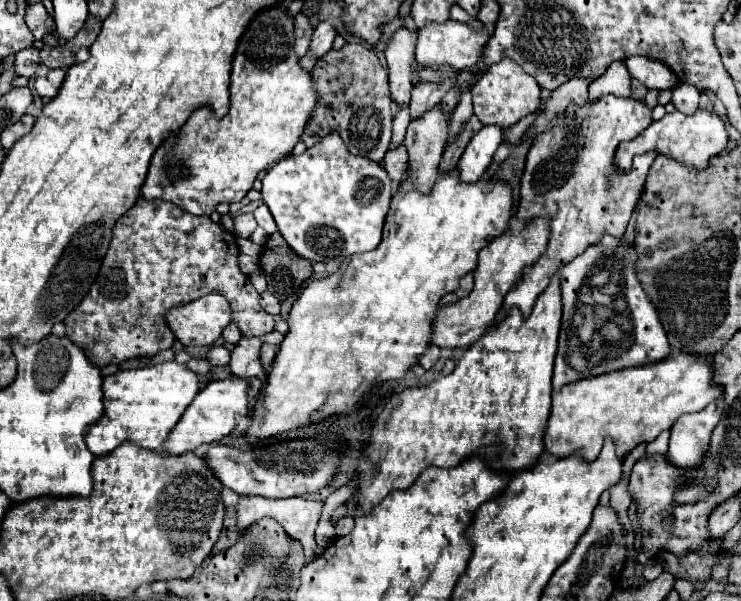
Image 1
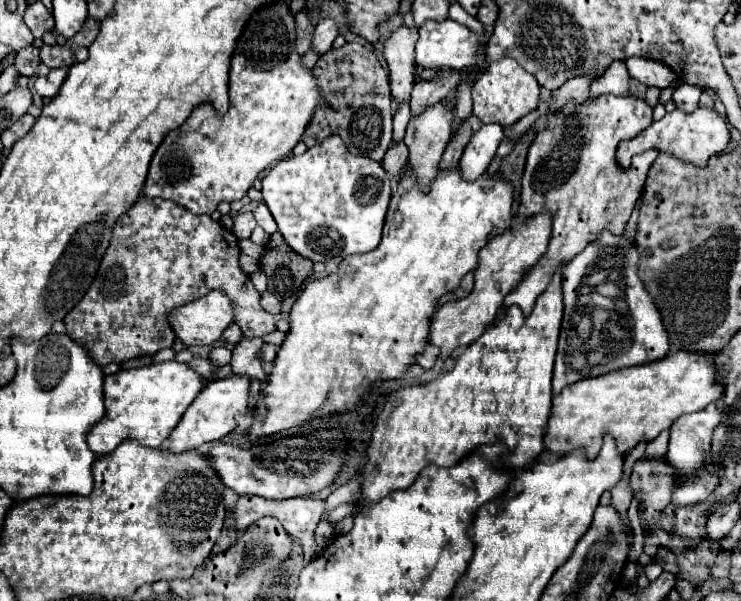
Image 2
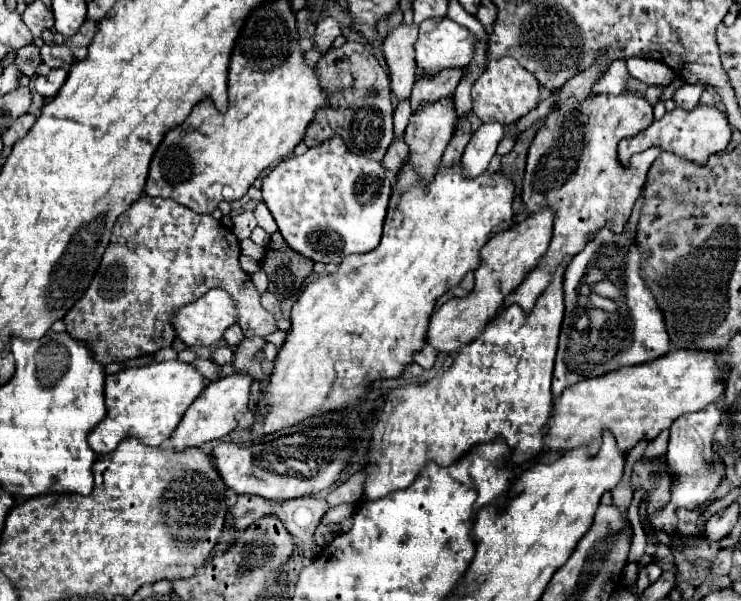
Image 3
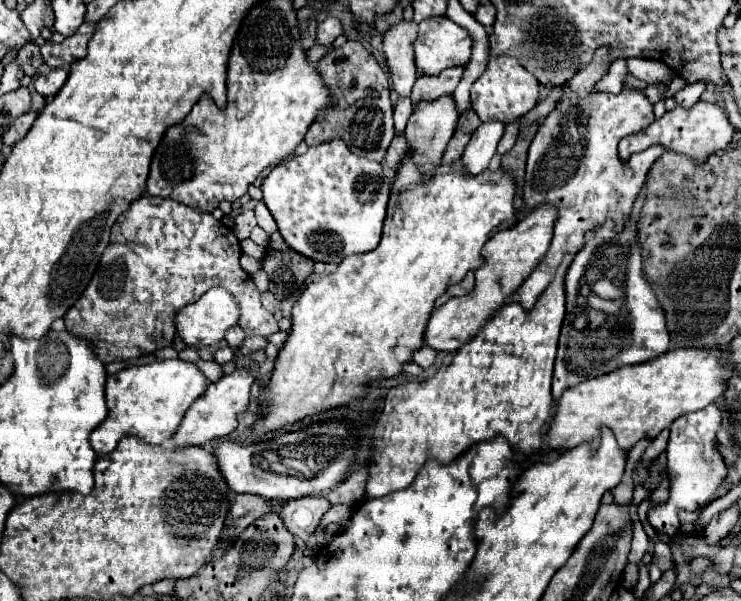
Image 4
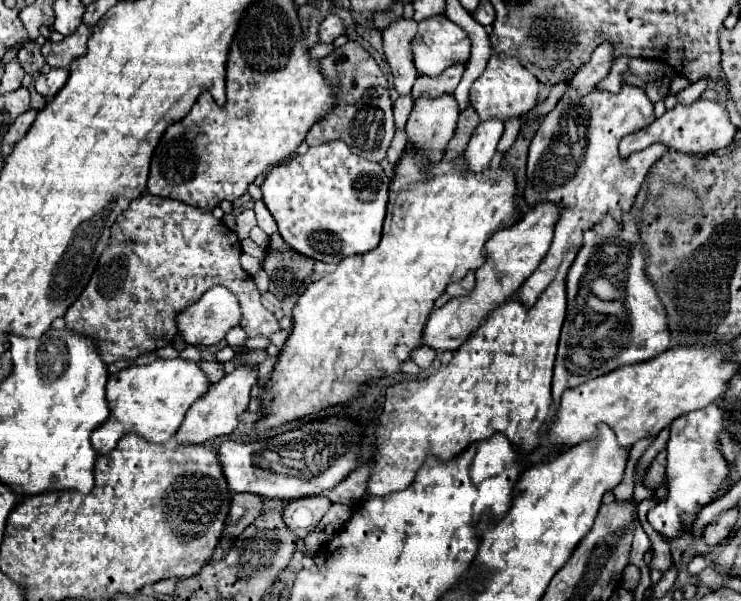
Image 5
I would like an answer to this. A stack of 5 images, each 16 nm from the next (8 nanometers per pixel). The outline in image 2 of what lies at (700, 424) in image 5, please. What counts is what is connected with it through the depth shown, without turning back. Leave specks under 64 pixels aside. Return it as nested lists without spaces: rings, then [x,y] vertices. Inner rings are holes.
[[[704,408],[704,410],[696,412],[696,414],[684,414],[672,424],[672,428],[670,428],[670,448],[668,448],[666,458],[682,474],[682,480],[680,480],[680,484],[676,486],[676,490],[672,494],[672,504],[664,510],[664,514],[658,520],[658,524],[662,528],[670,530],[674,526],[674,520],[676,520],[674,518],[674,508],[698,504],[698,502],[706,500],[714,492],[718,480],[716,480],[716,476],[710,476],[708,472],[704,472],[702,464],[704,464],[704,460],[708,460],[712,432],[718,426],[718,422],[720,422],[718,408]]]

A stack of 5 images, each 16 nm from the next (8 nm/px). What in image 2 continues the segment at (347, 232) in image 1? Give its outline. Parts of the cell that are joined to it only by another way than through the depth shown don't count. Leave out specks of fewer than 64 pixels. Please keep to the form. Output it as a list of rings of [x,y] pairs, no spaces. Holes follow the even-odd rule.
[[[328,136],[320,144],[308,148],[302,156],[290,156],[272,166],[262,178],[262,200],[270,208],[280,234],[296,254],[312,262],[334,260],[338,264],[350,254],[370,252],[380,244],[390,202],[390,178],[380,162],[354,156],[348,152],[340,136]]]

